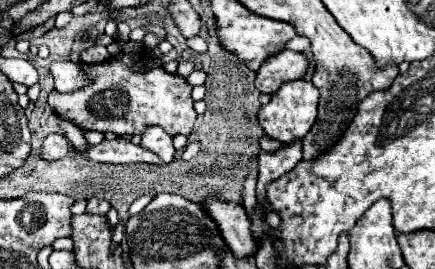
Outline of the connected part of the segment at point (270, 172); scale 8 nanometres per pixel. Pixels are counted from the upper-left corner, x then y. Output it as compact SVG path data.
M292 141L292 145L284 145L280 147L278 151L274 153L266 153L262 151L258 155L258 169L260 169L260 175L258 175L258 189L256 189L256 195L258 195L258 201L266 201L266 187L278 179L280 175L288 173L290 169L296 167L296 163L302 161L302 149L300 149L300 141Z

